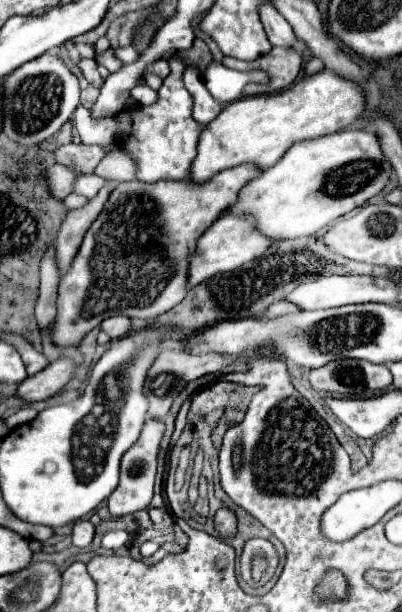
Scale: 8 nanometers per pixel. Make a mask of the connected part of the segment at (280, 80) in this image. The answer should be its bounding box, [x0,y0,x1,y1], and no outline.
[224,46,302,96]

